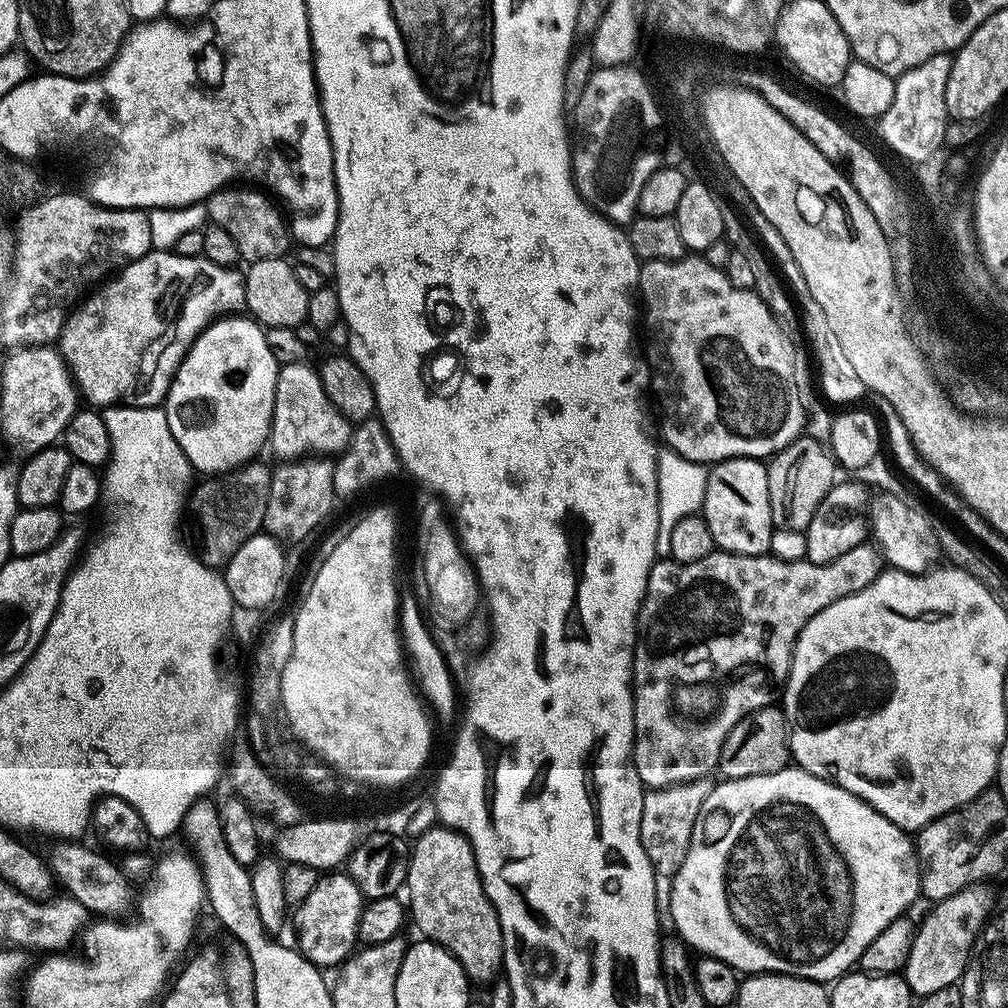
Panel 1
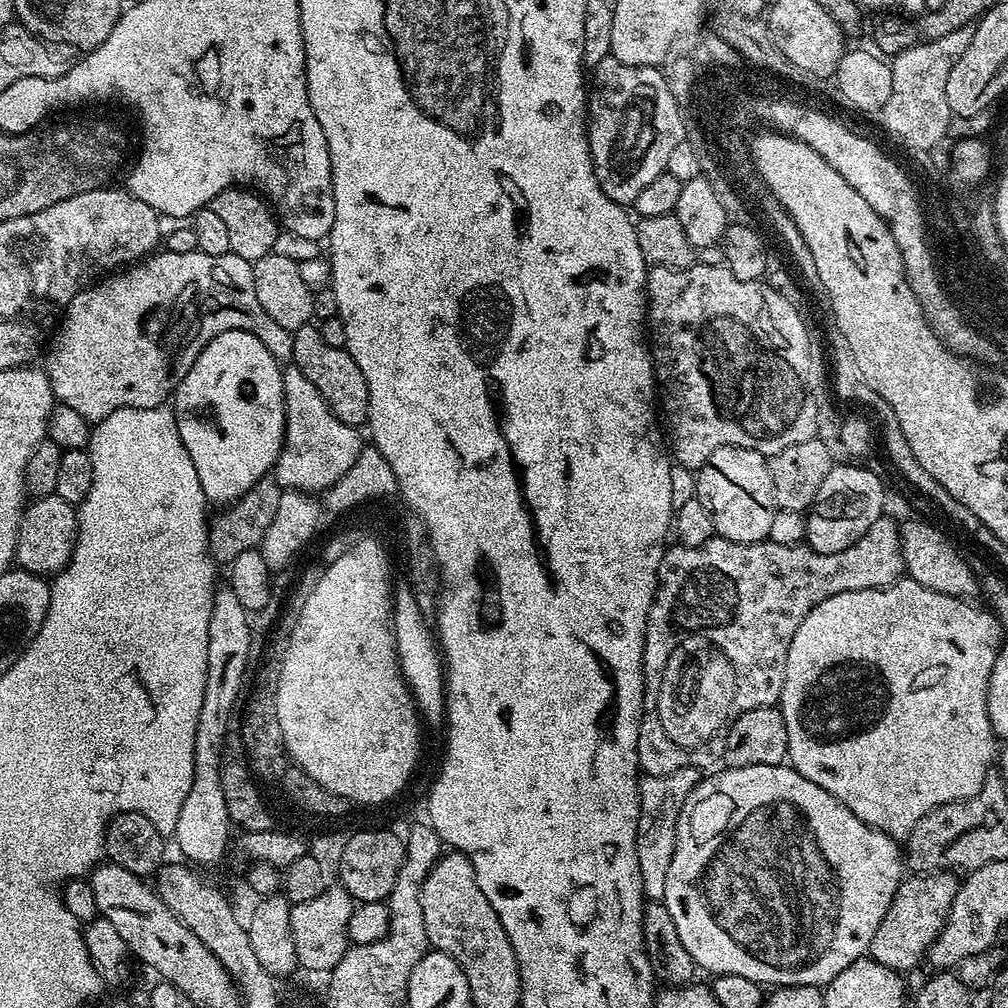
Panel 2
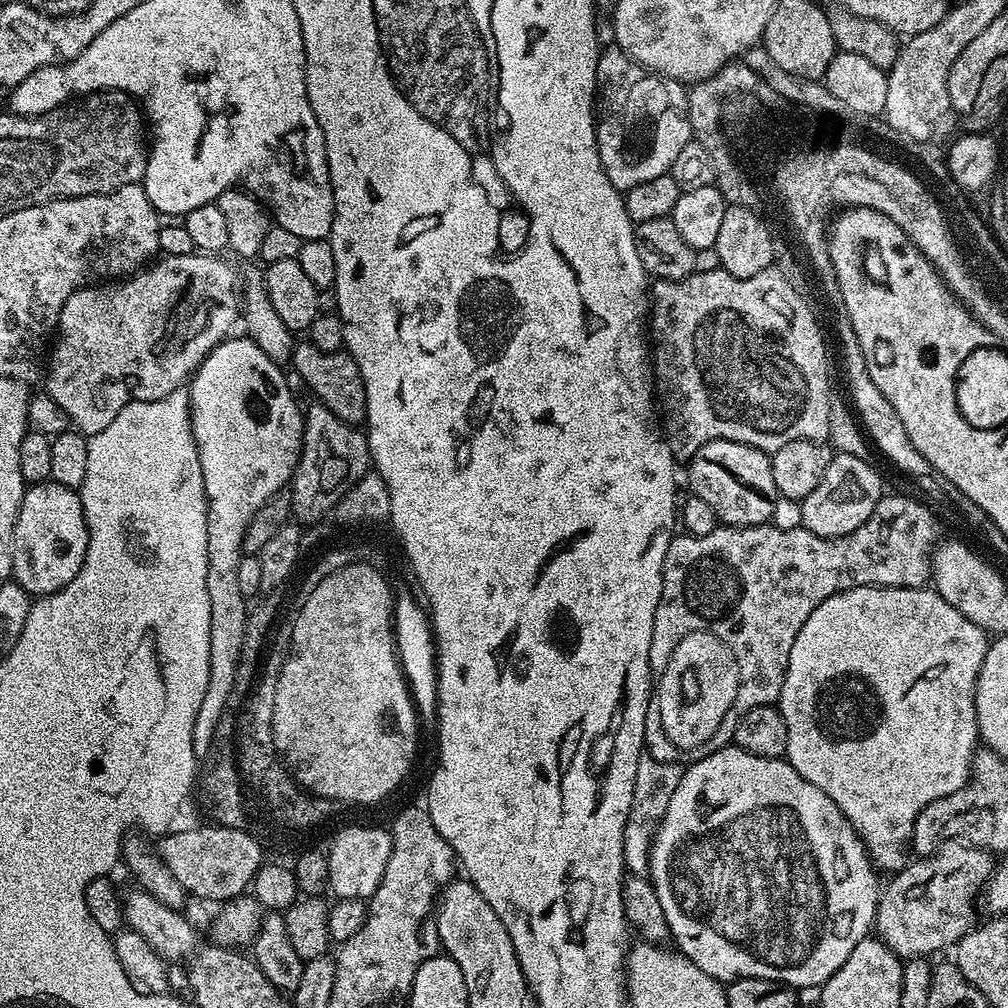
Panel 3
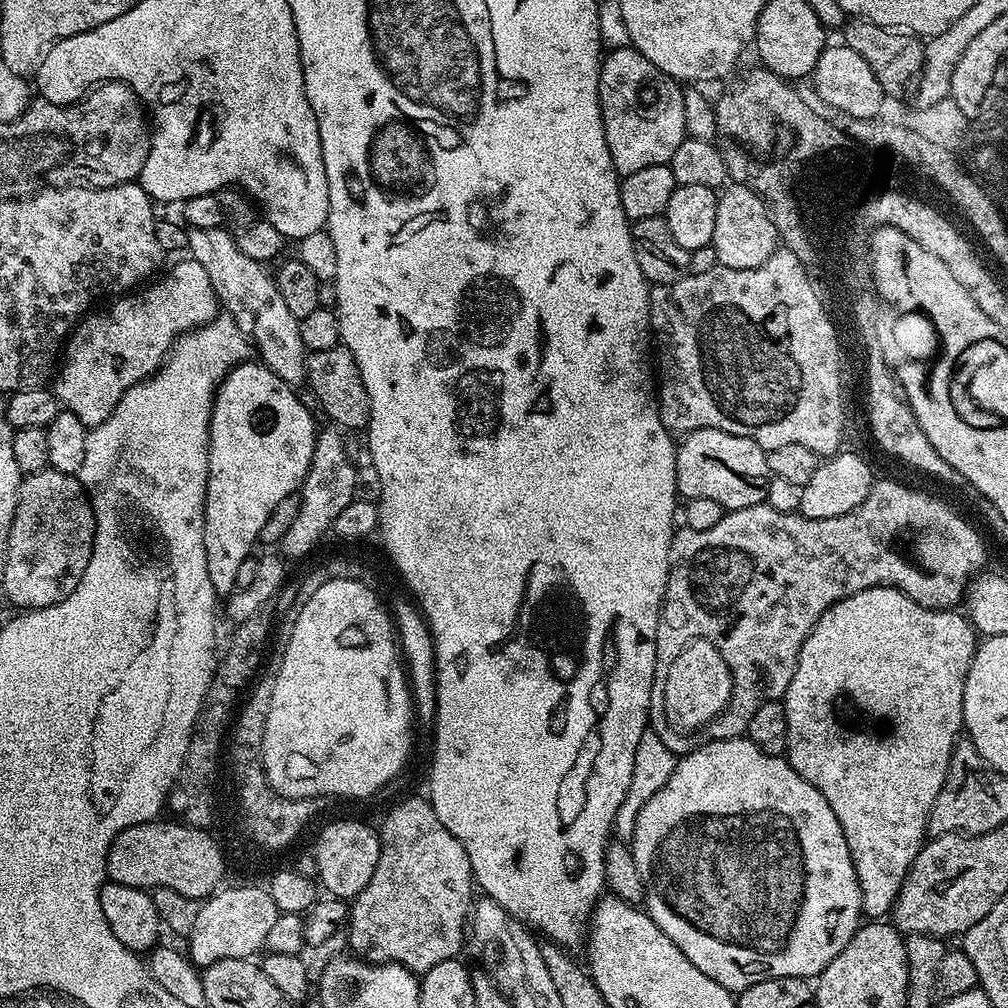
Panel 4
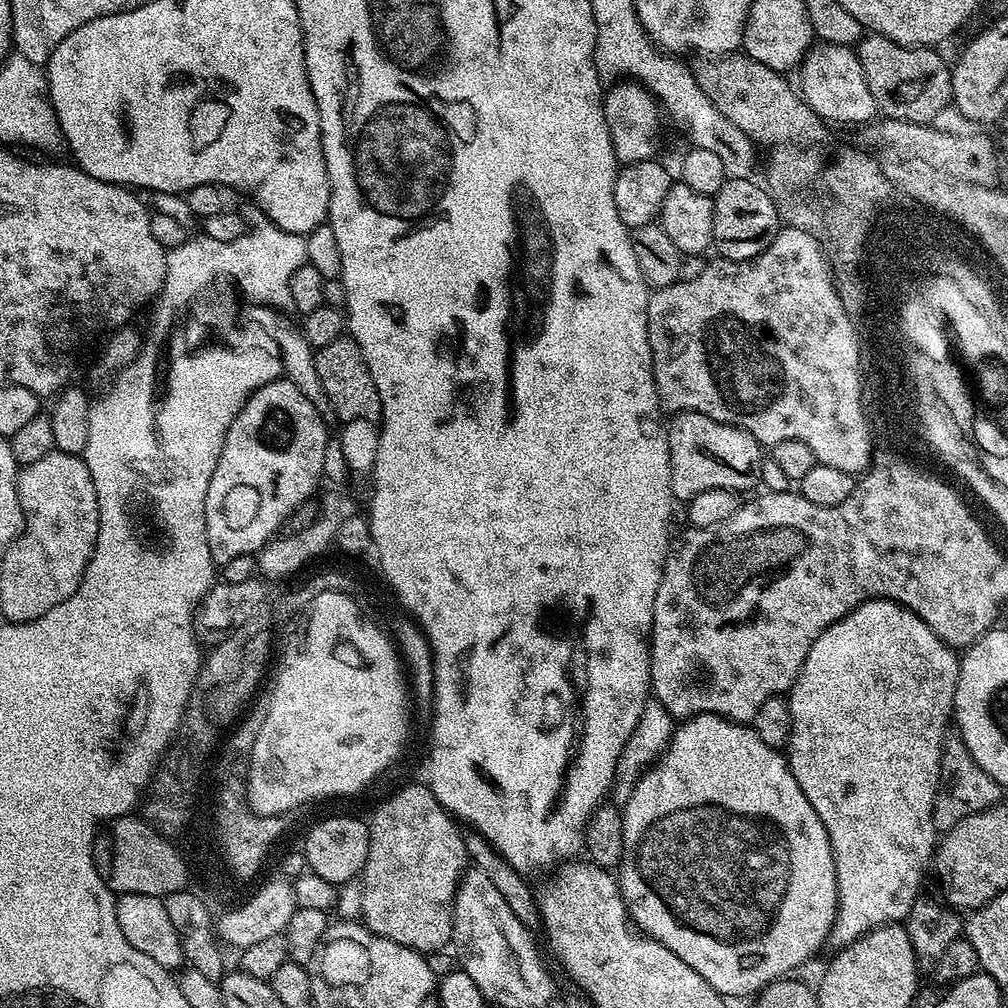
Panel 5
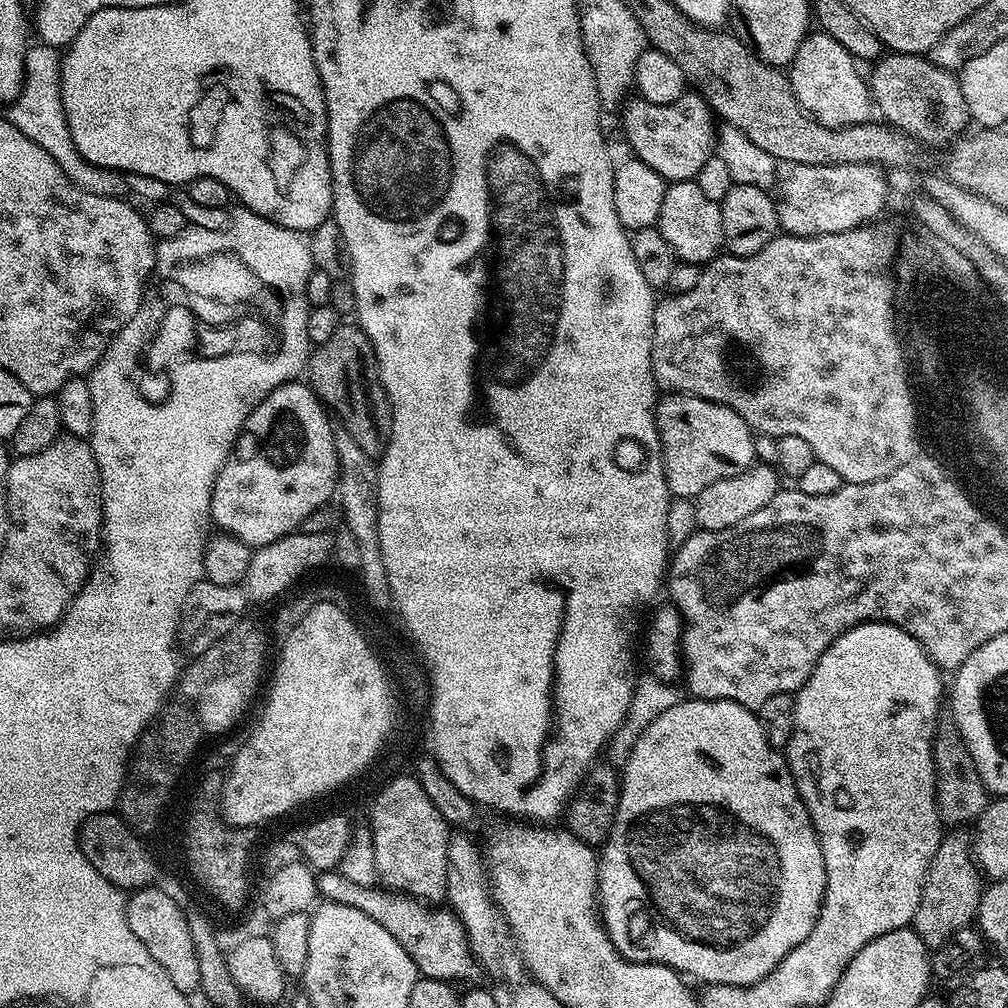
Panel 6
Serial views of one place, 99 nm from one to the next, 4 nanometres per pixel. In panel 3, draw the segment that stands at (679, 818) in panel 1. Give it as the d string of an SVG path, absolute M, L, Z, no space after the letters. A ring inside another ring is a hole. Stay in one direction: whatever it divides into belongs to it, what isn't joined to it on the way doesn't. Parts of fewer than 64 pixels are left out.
M641 755L638 774L634 774L634 802L630 806L630 814L626 818L626 834L622 838L624 867L633 876L648 876L652 836L666 814L666 806L670 806L670 797L674 795L674 790L678 790L678 782L682 782L683 773L684 768L671 764L668 758Z

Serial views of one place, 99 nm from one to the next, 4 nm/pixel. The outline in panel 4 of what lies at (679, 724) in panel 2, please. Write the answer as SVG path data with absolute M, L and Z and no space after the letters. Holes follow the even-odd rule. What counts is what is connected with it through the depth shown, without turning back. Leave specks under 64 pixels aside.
M691 640L674 658L674 662L664 672L664 710L669 725L677 724L680 728L700 728L712 723L732 701L732 675L726 666L726 658L709 640Z

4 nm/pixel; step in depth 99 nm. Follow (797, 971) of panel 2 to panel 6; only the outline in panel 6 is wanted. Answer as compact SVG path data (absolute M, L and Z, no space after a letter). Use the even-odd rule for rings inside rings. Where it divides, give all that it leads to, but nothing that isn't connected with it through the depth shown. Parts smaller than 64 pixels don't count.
M714 700L714 710L690 710L684 716L678 716L678 718L672 718L670 714L660 712L658 718L654 718L654 722L650 722L650 726L646 726L646 730L642 730L642 734L630 754L628 764L622 770L618 814L607 840L604 841L599 849L596 870L599 915L602 917L604 928L608 931L608 937L611 938L614 946L627 960L634 960L637 964L664 964L668 968L675 968L677 972L688 978L691 978L691 976L704 976L704 982L707 985L753 984L762 978L766 978L766 974L770 974L770 970L774 970L778 966L778 962L782 962L782 958L786 958L786 954L790 954L790 950L794 950L794 946L798 946L798 942L802 942L806 938L806 934L810 934L810 930L814 930L814 922L820 913L820 904L824 901L825 890L826 862L822 862L822 846L816 837L816 831L812 825L808 808L805 806L803 798L800 797L800 791L796 788L796 780L788 768L785 753L781 749L770 746L760 717L753 709L742 706L733 700Z

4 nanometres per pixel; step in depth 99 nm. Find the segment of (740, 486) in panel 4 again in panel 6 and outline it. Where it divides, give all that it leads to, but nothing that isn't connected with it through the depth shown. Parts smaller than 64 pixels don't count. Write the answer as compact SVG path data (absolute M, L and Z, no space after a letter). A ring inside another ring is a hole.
M685 392L661 395L656 405L656 429L660 435L660 453L664 456L668 491L676 498L694 498L702 494L706 486L714 486L714 482L742 474L747 468L753 467L757 459L756 444L752 441L753 429L748 427L747 422L735 410L713 400L703 400Z

